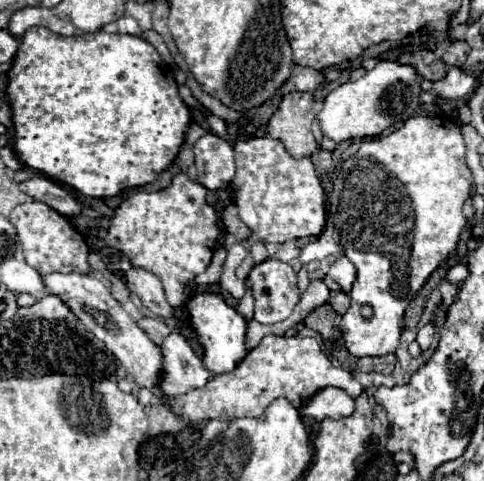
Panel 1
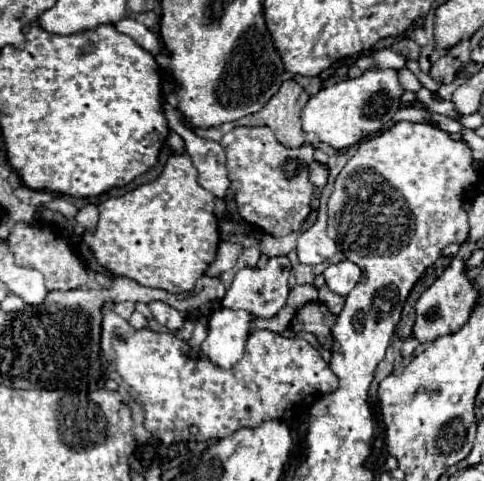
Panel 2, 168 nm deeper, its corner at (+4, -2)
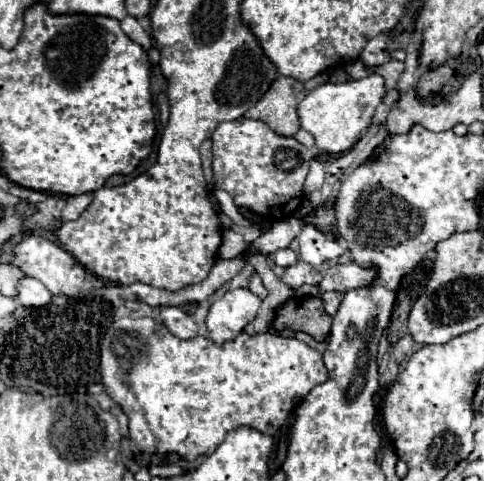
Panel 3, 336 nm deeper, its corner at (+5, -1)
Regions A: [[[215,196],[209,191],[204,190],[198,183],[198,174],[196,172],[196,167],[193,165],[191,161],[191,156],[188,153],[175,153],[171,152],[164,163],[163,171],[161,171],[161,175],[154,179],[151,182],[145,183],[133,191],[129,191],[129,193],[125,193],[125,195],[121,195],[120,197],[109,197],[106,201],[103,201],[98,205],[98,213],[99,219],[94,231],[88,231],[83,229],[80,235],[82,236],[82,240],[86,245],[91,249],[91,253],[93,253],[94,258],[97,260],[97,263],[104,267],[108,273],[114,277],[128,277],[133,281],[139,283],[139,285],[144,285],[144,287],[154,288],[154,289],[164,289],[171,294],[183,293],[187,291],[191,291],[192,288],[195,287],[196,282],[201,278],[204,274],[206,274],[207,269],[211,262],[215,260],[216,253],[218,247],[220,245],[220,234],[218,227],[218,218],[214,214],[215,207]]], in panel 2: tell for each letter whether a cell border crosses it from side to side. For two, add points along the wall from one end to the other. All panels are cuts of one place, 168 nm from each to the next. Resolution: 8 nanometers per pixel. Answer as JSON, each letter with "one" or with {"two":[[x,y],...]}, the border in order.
{"A":"one"}

